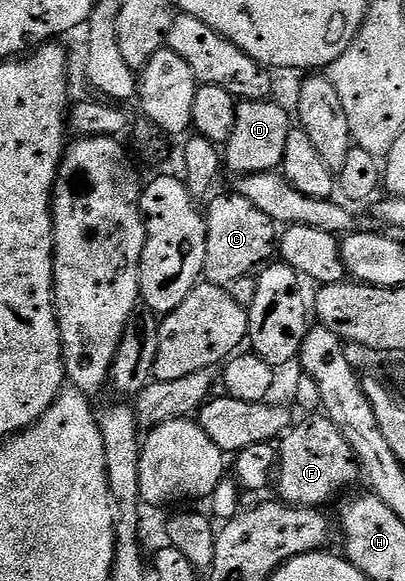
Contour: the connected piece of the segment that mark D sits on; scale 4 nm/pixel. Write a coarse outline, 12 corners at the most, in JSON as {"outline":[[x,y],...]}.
{"outline":[[270,98],[236,106],[225,167],[282,168],[293,119]]}

